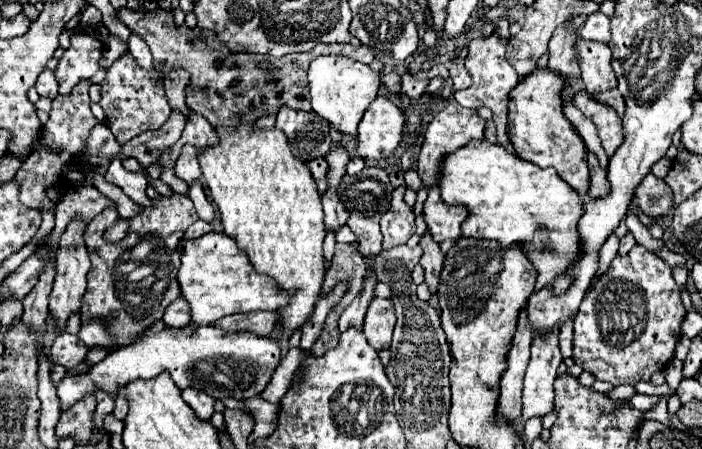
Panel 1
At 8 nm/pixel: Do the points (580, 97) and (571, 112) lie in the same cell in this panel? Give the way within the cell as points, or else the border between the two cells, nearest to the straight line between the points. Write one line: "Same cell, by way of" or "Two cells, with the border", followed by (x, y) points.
Two cells, with the border (572, 102), (595, 124), (602, 147), (610, 157)

